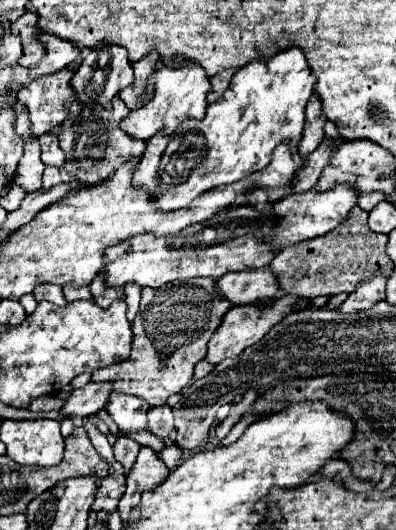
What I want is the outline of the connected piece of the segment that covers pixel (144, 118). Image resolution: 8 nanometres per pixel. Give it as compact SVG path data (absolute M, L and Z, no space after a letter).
M163 62L157 64L155 74L149 78L151 86L155 88L155 98L149 102L145 102L141 108L133 110L123 122L121 122L121 130L133 138L139 140L149 140L153 138L157 132L165 132L171 134L177 130L177 126L181 122L185 122L187 118L203 118L205 110L207 110L207 94L211 90L209 78L205 76L205 70L201 66L195 66L193 62L185 62L183 68L171 68Z

